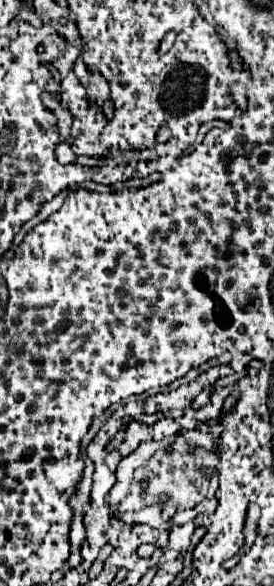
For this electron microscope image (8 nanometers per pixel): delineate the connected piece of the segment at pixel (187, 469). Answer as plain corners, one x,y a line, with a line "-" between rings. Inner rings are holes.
181,435
172,444
172,450
169,453
155,453
147,465
147,477
146,469
144,468
138,468
134,472
133,483
128,496
123,500
122,508
128,508
128,510
135,512
139,511
158,502
162,494
168,496
168,501
163,505
161,511
162,518
165,520
171,518
179,511
195,508
199,503
199,498
202,498
202,494
206,494
209,488
208,476
196,470
199,470
202,466
215,470
211,467
211,463
207,463
207,465
203,463
205,459
207,461
213,459
213,453
203,453
203,449
197,448
194,453
190,453
187,439
184,435
-
142,481
147,482
147,486
144,489
141,485

